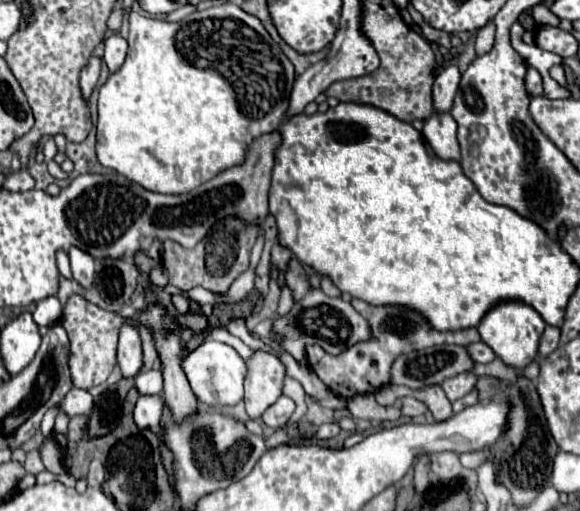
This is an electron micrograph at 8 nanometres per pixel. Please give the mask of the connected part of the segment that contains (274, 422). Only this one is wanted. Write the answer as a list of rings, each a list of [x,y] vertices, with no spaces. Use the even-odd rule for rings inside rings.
[[[281,396],[271,408],[265,410],[263,422],[269,428],[281,428],[285,422],[289,422],[293,412],[295,412],[295,402],[291,398],[287,398],[287,396]]]

